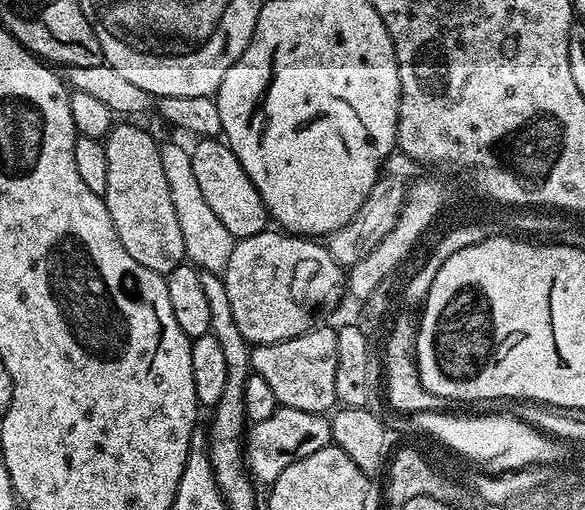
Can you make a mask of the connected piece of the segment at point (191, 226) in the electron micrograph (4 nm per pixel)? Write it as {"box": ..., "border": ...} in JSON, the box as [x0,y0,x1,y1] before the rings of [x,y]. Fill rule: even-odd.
{"box":[160,142,237,275],"border":[[[176,142],[160,146],[162,172],[166,172],[166,184],[170,187],[170,200],[178,215],[178,228],[182,228],[182,244],[187,261],[201,271],[209,270],[223,275],[226,264],[230,264],[230,252],[234,252],[237,239],[222,225],[222,220],[210,209],[210,204],[202,197],[198,179],[194,177],[194,164],[189,147],[179,146]]]}

